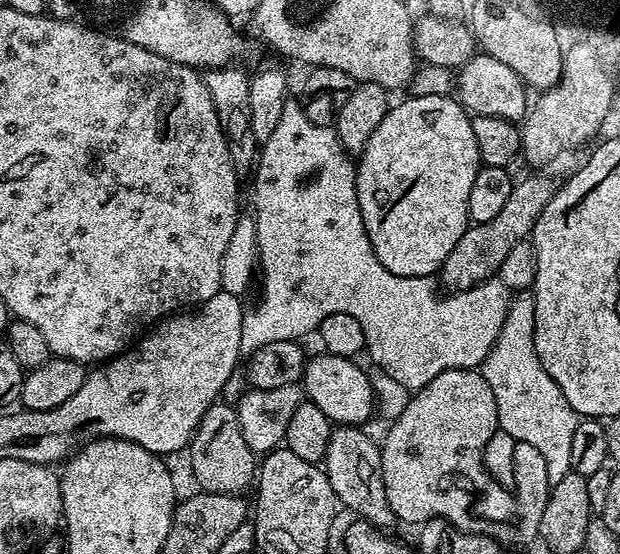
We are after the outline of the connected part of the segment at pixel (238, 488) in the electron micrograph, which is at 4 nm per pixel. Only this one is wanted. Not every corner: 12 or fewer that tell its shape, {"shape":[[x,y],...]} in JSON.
{"shape":[[216,401],[191,438],[200,492],[243,495],[257,455]]}

